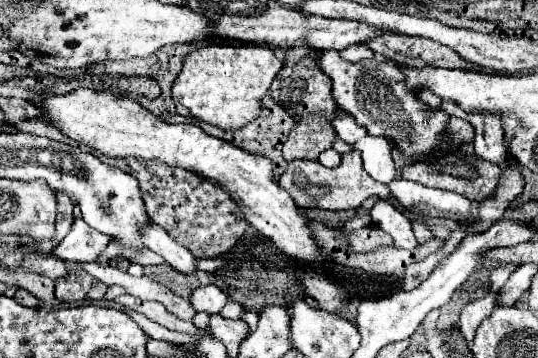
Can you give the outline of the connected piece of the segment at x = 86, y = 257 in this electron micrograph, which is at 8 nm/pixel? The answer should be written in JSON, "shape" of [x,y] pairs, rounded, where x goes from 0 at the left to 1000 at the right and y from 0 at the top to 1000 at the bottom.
{"shape":[[[139,612],[125,662],[102,690],[102,712],[121,729],[177,729],[206,679],[206,656],[184,651],[154,612]]]}

